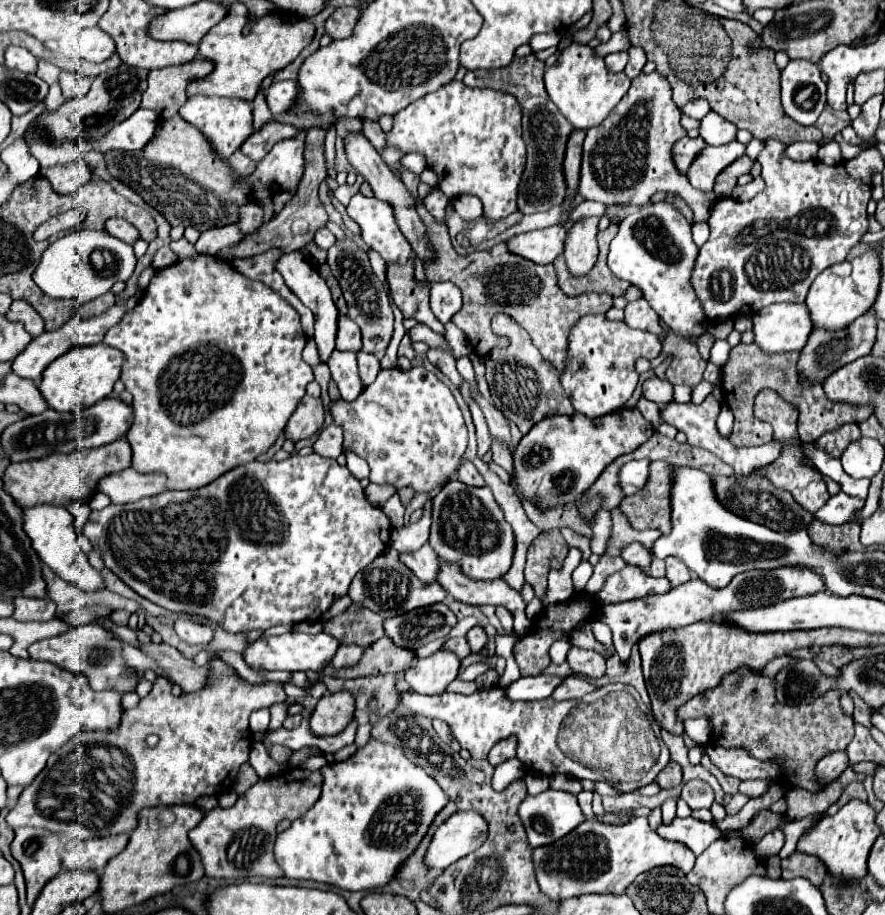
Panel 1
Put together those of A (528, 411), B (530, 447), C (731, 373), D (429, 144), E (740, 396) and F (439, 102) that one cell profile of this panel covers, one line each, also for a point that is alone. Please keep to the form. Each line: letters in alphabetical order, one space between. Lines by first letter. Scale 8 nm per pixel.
A
B
C E
D F

